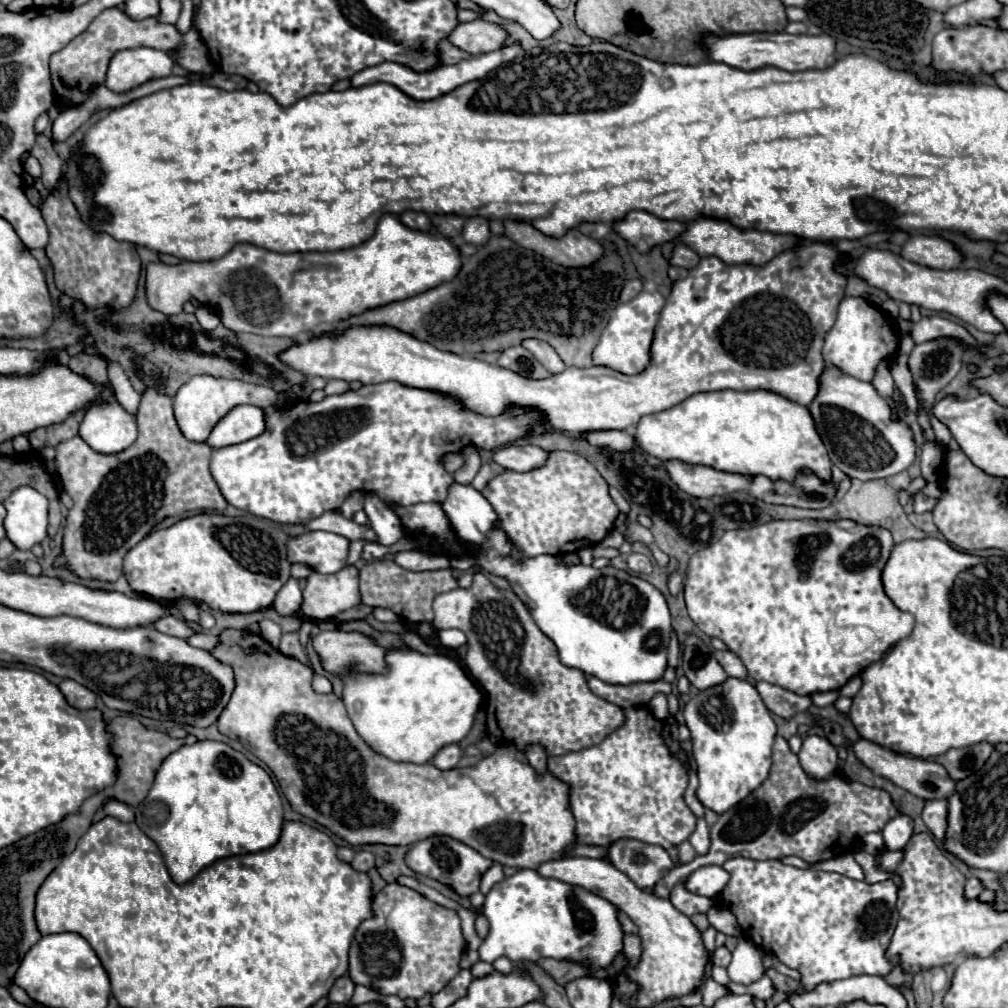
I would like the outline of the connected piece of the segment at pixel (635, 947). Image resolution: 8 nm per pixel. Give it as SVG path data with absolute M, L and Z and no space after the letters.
M627 934L623 944L625 944L623 954L629 958L629 966L631 966L631 964L635 964L635 960L639 960L639 952L641 952L641 940L639 940L639 936L635 936L635 934Z

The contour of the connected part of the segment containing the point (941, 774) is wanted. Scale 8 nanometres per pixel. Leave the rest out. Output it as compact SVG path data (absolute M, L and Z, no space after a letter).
M857 740L853 744L853 748L855 748L857 758L865 766L869 766L873 770L873 774L891 780L893 784L909 790L913 796L917 796L921 800L947 800L947 798L951 798L955 794L955 780L951 780L951 776L947 774L947 770L939 762L897 754L893 750L881 748L881 746L877 746L873 742L867 742L867 740Z

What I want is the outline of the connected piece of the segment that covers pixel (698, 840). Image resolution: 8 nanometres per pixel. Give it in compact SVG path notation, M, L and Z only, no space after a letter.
M703 818L697 820L697 828L695 828L695 832L689 836L689 842L691 842L691 846L695 848L695 852L697 852L699 856L703 856L703 854L709 852L709 846L711 846L709 826L707 826L707 822L705 822Z

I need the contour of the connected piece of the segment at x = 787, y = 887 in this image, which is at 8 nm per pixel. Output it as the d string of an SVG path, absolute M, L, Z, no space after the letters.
M731 858L723 864L723 868L731 874L731 880L719 894L719 902L737 916L743 934L751 938L761 950L779 956L779 960L787 968L799 970L799 984L803 986L803 990L815 990L823 982L835 982L857 974L885 978L897 966L897 960L889 962L885 956L899 922L897 886L893 884L893 880L867 884L863 880L853 880L837 872L785 866L779 860L759 862L747 858Z

